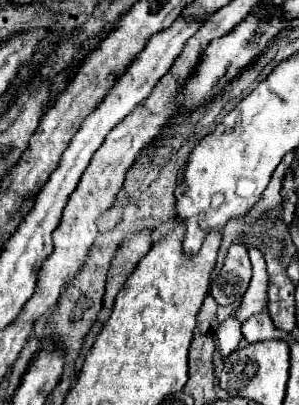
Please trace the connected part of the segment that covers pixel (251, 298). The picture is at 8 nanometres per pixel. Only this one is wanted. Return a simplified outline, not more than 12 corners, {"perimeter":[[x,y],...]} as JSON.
{"perimeter":[[249,247],[253,263],[247,293],[237,315],[239,321],[267,305],[269,279],[265,257]]}

